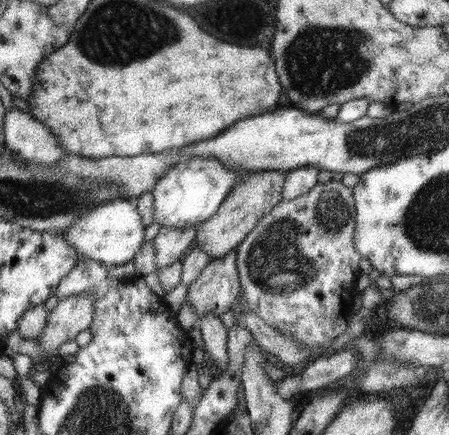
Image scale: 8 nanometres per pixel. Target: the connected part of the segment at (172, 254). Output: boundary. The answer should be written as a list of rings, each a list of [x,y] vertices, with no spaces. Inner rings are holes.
[[[162,226],[152,241],[157,271],[162,271],[165,267],[180,260],[182,255],[190,249],[192,241],[196,239],[196,234],[197,226],[186,226],[182,229]]]

